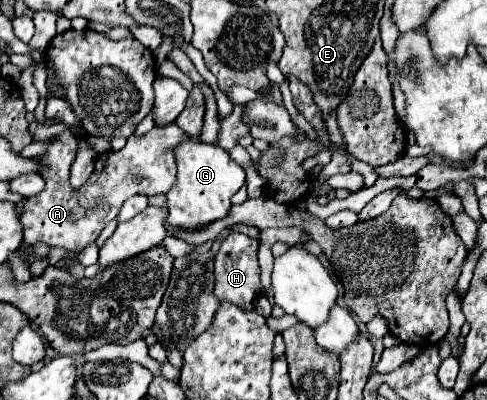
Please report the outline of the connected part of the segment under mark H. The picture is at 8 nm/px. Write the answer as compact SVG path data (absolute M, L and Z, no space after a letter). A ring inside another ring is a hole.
M230 233L216 253L214 259L214 295L218 301L236 303L242 311L252 311L254 299L262 293L260 263L258 263L258 241L244 233Z

